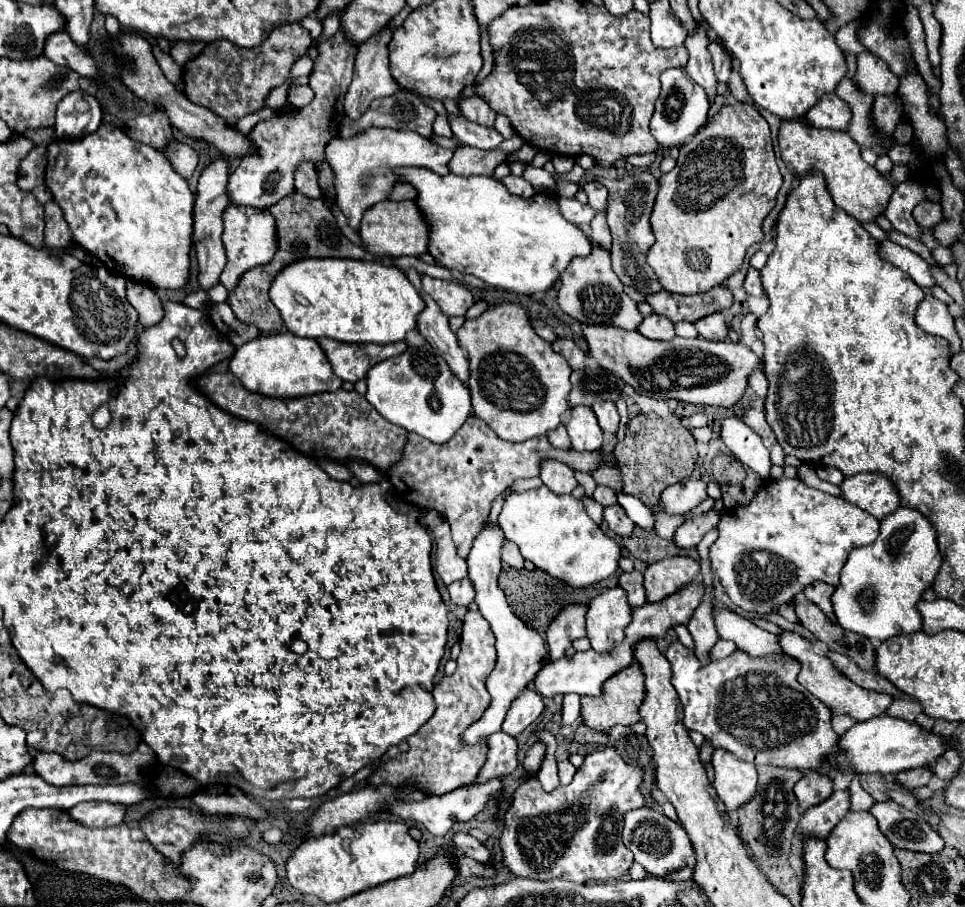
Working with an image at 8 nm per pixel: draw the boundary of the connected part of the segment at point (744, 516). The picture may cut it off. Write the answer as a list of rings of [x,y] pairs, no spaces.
[[[796,477],[778,479],[766,483],[766,487],[762,485],[750,505],[728,509],[722,514],[717,526],[719,536],[710,547],[710,561],[730,599],[744,611],[764,615],[776,611],[782,603],[790,603],[812,581],[822,579],[830,585],[838,585],[838,575],[848,553],[872,543],[878,537],[878,527],[880,521],[862,509],[848,505],[842,497],[810,489]]]

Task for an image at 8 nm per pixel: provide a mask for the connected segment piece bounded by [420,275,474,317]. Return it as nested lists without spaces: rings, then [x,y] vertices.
[[[420,275],[420,279],[422,279],[422,291],[428,293],[448,317],[464,315],[468,307],[474,303],[474,297],[468,291],[468,287],[460,283],[434,279],[428,275]]]

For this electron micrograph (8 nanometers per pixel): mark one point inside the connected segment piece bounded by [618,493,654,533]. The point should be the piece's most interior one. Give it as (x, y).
(635, 509)

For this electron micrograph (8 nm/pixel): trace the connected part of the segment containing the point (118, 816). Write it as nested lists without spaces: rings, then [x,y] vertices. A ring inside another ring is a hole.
[[[88,801],[88,803],[78,803],[76,807],[68,809],[68,815],[88,827],[114,827],[120,825],[124,819],[126,807],[124,805],[112,805],[106,801]]]

